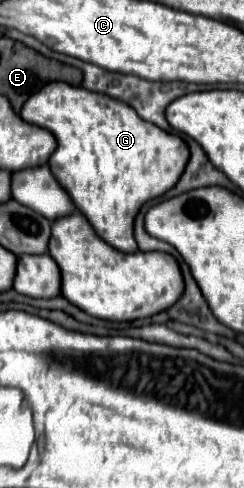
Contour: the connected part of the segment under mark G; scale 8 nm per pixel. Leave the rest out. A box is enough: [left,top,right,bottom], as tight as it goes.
[20,82,190,252]

